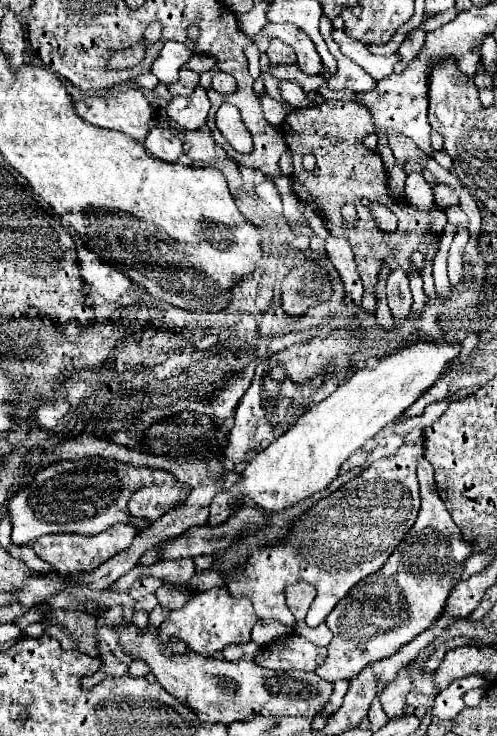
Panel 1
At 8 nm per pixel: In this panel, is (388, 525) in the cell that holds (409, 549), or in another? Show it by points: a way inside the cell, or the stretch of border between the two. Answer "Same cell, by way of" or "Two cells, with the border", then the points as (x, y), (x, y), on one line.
Two cells, with the border (377, 572), (388, 561), (388, 558), (390, 558), (394, 550), (402, 543), (406, 534), (416, 523), (421, 502)

